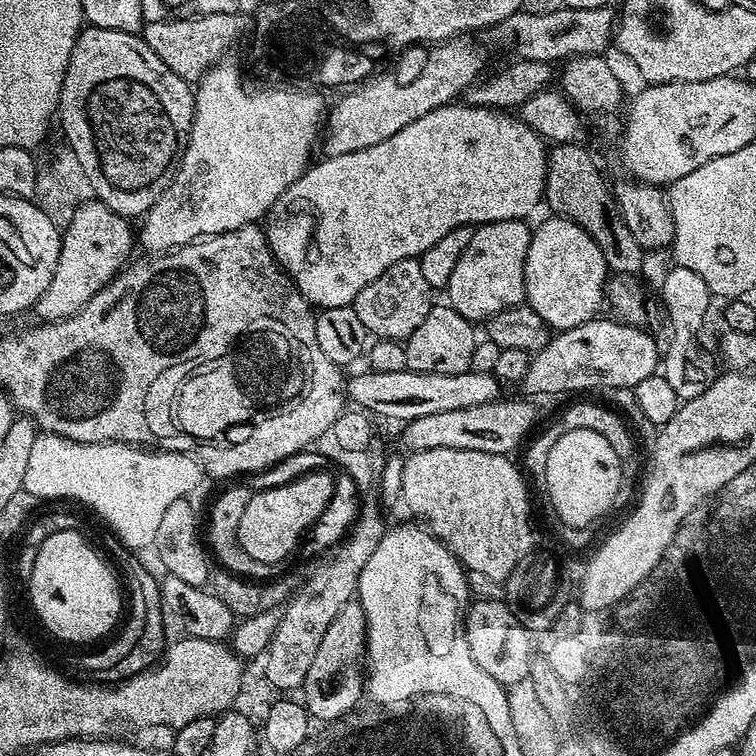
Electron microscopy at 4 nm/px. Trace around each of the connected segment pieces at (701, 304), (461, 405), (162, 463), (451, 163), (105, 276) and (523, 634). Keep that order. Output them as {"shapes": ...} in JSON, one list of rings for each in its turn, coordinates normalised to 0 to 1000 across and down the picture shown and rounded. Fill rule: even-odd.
{"shapes":[[[[889,352],[889,356],[878,365],[878,372],[873,376],[873,392],[878,396],[878,407],[884,411],[884,423],[889,427],[889,434],[894,438],[894,444],[899,451],[889,455],[876,471],[876,495],[881,505],[886,505],[892,519],[897,521],[901,532],[923,526],[929,516],[939,516],[939,511],[947,504],[950,488],[947,476],[931,460],[925,460],[915,448],[922,448],[923,440],[930,431],[935,401],[939,399],[942,386],[929,373],[918,357],[907,357],[898,352]]],[[[481,489],[478,497],[471,497],[459,504],[458,524],[470,538],[491,548],[493,552],[509,550],[513,556],[538,558],[548,553],[558,553],[562,548],[581,548],[589,542],[618,542],[623,537],[651,534],[660,528],[661,505],[647,492],[618,491],[611,495],[558,495],[557,492],[522,492],[505,495],[491,489]]],[[[54,573],[49,575],[40,595],[38,614],[34,615],[29,648],[44,653],[49,663],[93,659],[103,661],[124,675],[152,704],[169,728],[187,729],[205,718],[210,692],[226,665],[253,655],[265,635],[269,620],[254,603],[238,598],[213,598],[188,594],[179,589],[159,586],[114,587],[77,575]]],[[[599,135],[579,146],[569,146],[569,151],[558,151],[553,161],[532,167],[532,172],[526,172],[526,177],[516,177],[511,188],[500,188],[495,193],[484,193],[484,198],[468,198],[463,204],[429,206],[423,213],[419,210],[370,258],[368,267],[362,267],[362,272],[354,280],[352,287],[354,324],[376,361],[390,373],[392,382],[407,396],[409,402],[423,410],[458,407],[470,403],[474,389],[479,389],[479,384],[489,378],[489,373],[495,373],[500,362],[511,362],[511,357],[516,357],[521,347],[554,341],[563,331],[569,331],[569,325],[574,325],[574,320],[579,320],[579,315],[595,310],[595,304],[606,304],[606,299],[618,296],[634,299],[648,294],[698,288],[709,274],[716,274],[720,262],[725,204],[726,197],[722,194],[720,181],[712,179],[694,159],[688,157],[687,152],[660,143],[630,143],[624,138]]],[[[120,262],[98,278],[98,286],[93,290],[93,296],[82,304],[79,313],[79,335],[77,336],[77,352],[71,354],[71,368],[66,370],[66,378],[56,389],[56,394],[45,405],[46,422],[65,429],[93,421],[130,389],[132,381],[138,381],[147,370],[157,365],[161,356],[171,348],[169,337],[177,328],[177,302],[176,292],[168,286],[159,286],[146,272],[140,272],[132,265]]],[[[628,792],[615,811],[615,836],[627,876],[655,901],[673,909],[698,892],[706,861],[704,841],[668,795]]]]}

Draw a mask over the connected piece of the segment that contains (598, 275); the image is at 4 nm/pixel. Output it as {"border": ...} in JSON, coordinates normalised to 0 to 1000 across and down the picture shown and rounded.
{"border":[[[730,283],[726,287],[726,291],[704,302],[693,358],[693,396],[728,435],[739,440],[770,431],[791,418],[795,411],[792,407],[802,402],[802,377],[807,369],[807,356],[802,341],[796,341],[796,331],[791,331],[791,320],[786,320],[786,315],[780,315],[780,310],[770,304],[770,299],[746,286]]]}

